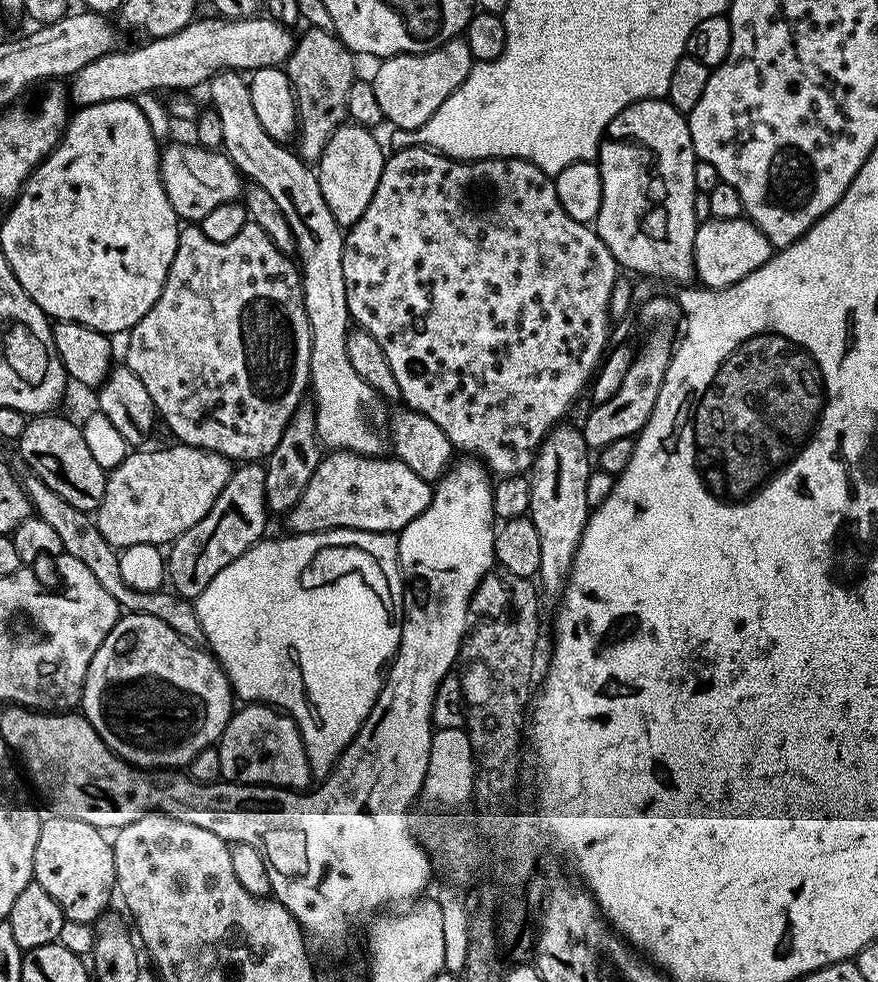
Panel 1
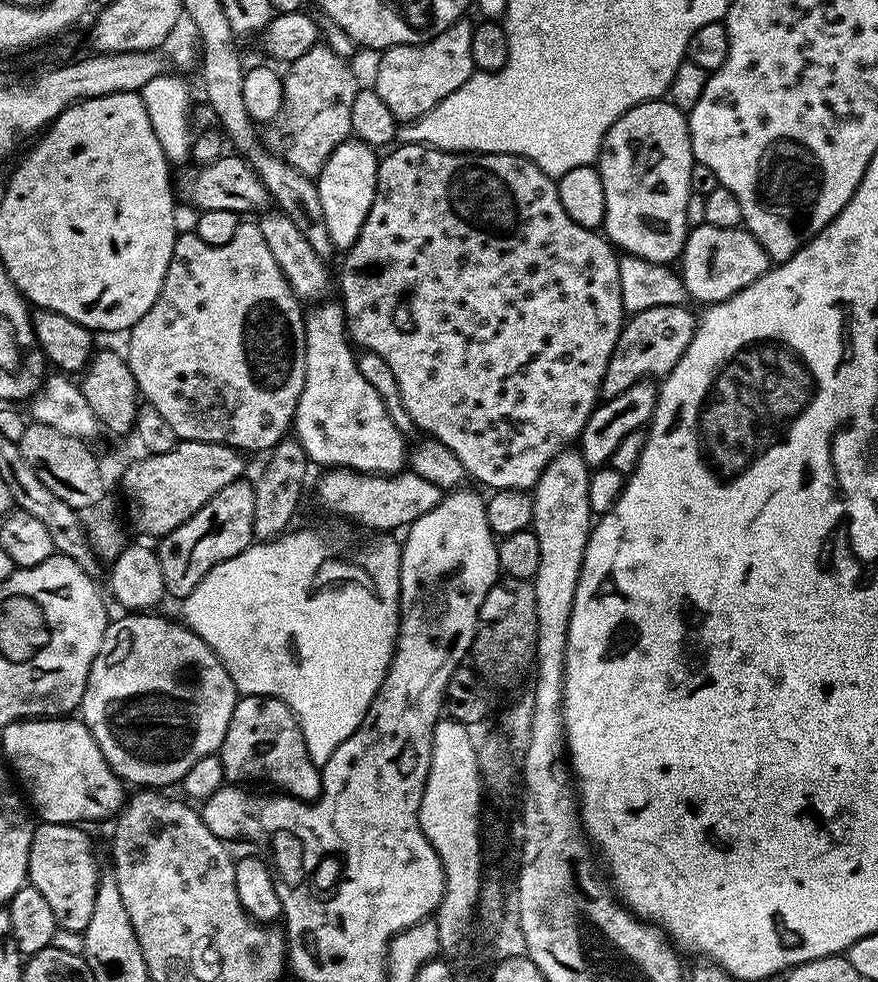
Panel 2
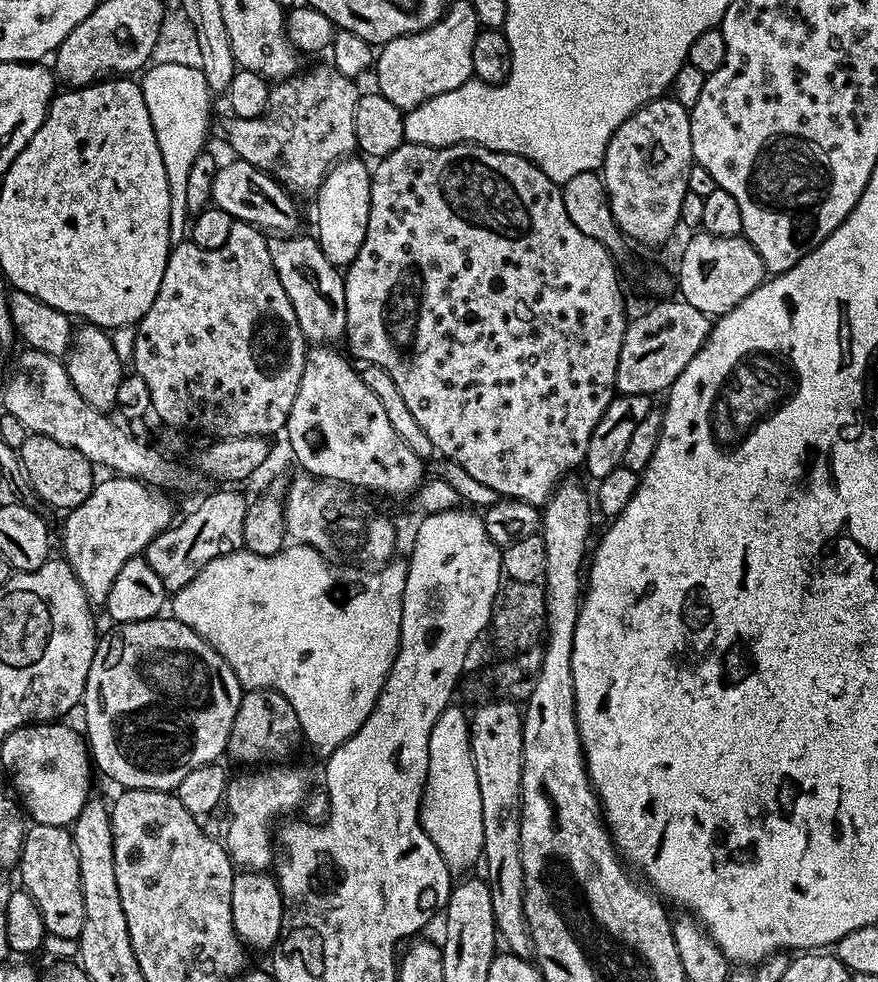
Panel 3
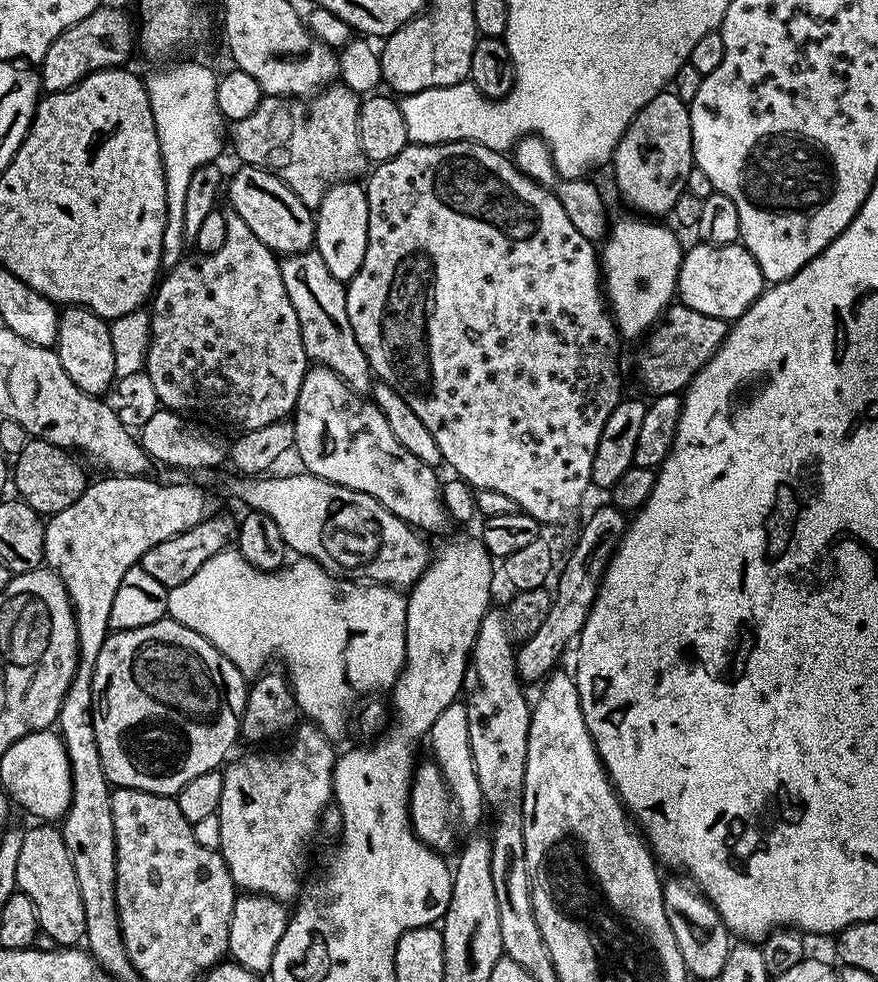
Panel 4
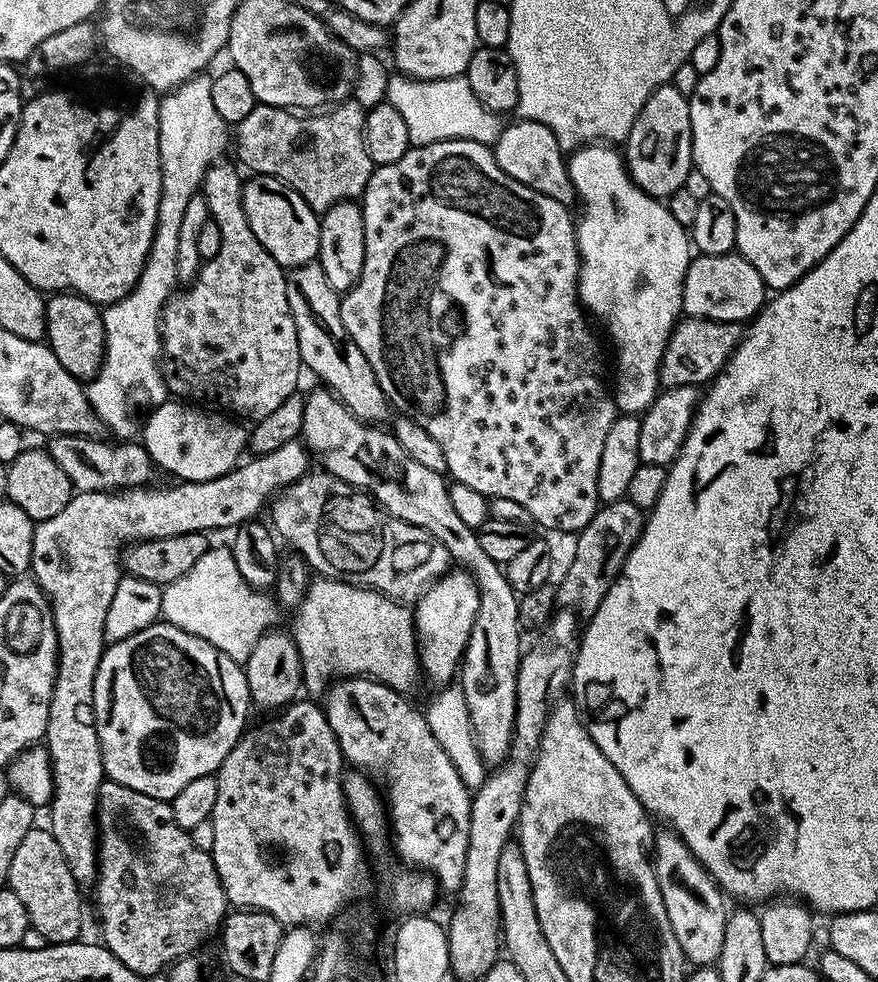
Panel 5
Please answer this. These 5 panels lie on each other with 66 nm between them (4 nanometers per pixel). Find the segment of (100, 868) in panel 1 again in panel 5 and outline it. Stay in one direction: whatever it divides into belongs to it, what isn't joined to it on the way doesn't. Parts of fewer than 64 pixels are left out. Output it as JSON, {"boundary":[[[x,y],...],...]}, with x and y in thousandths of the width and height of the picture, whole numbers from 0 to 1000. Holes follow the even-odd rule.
{"boundary":[[[39,841],[30,853],[25,853],[16,878],[11,878],[8,903],[21,910],[25,923],[30,923],[33,942],[56,961],[84,961],[92,956],[91,948],[96,945],[96,921],[91,918],[93,904],[84,890],[80,890],[80,882],[75,882],[71,862],[66,862],[54,842]]]}

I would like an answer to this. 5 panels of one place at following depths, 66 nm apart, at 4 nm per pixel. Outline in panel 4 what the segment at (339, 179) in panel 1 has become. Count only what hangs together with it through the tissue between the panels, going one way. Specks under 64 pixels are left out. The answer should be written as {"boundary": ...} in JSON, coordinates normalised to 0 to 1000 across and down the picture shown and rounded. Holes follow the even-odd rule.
{"boundary":[[[404,182],[380,188],[359,212],[358,223],[358,255],[367,259],[380,283],[393,287],[401,285],[403,279],[412,275],[412,263],[417,263],[417,246],[421,242],[421,210],[416,188]]]}

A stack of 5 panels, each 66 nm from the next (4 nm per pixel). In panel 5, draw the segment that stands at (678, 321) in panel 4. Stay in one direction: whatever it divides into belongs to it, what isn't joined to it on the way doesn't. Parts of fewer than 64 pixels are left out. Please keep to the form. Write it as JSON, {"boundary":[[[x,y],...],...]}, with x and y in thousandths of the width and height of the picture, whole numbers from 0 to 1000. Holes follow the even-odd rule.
{"boundary":[[[797,322],[776,325],[767,333],[759,348],[759,356],[752,370],[752,389],[756,395],[768,393],[805,392],[814,387],[833,365],[836,356],[846,346],[850,334],[844,327],[822,328],[821,326],[801,326]]]}

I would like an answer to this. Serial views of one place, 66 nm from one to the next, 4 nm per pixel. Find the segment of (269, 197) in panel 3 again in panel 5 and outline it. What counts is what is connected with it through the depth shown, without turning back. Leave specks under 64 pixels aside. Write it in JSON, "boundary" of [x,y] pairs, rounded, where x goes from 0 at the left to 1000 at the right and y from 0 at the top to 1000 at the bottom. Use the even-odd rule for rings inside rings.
{"boundary":[[[284,178],[276,186],[276,210],[280,214],[280,226],[285,226],[285,234],[289,234],[289,242],[303,251],[308,263],[312,263],[320,273],[345,273],[363,262],[364,220],[344,198],[336,196],[322,183]]]}

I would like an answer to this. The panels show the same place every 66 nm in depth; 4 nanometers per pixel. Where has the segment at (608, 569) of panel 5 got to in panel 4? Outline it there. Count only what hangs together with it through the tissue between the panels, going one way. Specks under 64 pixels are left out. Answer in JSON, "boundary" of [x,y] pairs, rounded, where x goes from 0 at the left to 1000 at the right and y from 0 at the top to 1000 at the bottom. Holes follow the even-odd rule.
{"boundary":[[[696,513],[679,518],[666,532],[654,554],[647,570],[638,585],[632,588],[631,610],[626,617],[626,625],[622,625],[622,633],[613,637],[610,648],[600,649],[597,657],[588,660],[588,687],[598,698],[606,697],[610,691],[623,689],[634,679],[633,674],[650,653],[659,649],[666,637],[666,631],[679,611],[688,582],[702,560],[702,555],[714,538],[715,530],[712,522]]]}

